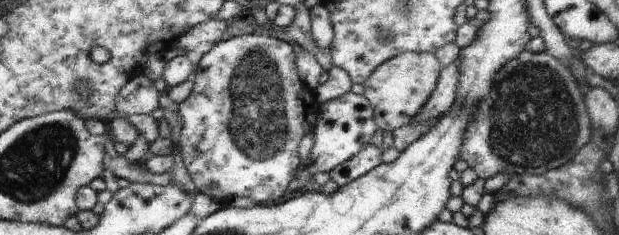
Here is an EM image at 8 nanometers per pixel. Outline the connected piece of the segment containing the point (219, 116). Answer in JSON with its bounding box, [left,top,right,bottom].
[179,33,321,206]

